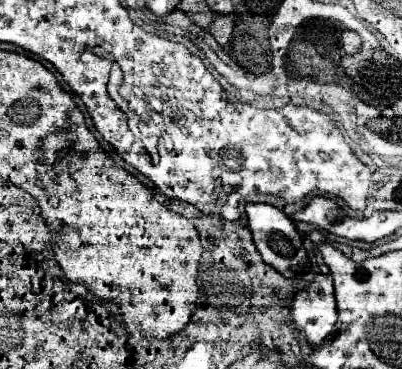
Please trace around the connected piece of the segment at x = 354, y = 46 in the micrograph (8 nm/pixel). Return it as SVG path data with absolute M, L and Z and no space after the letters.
M345 30L341 34L341 48L345 50L345 54L355 54L361 48L361 38L357 32L353 30Z

